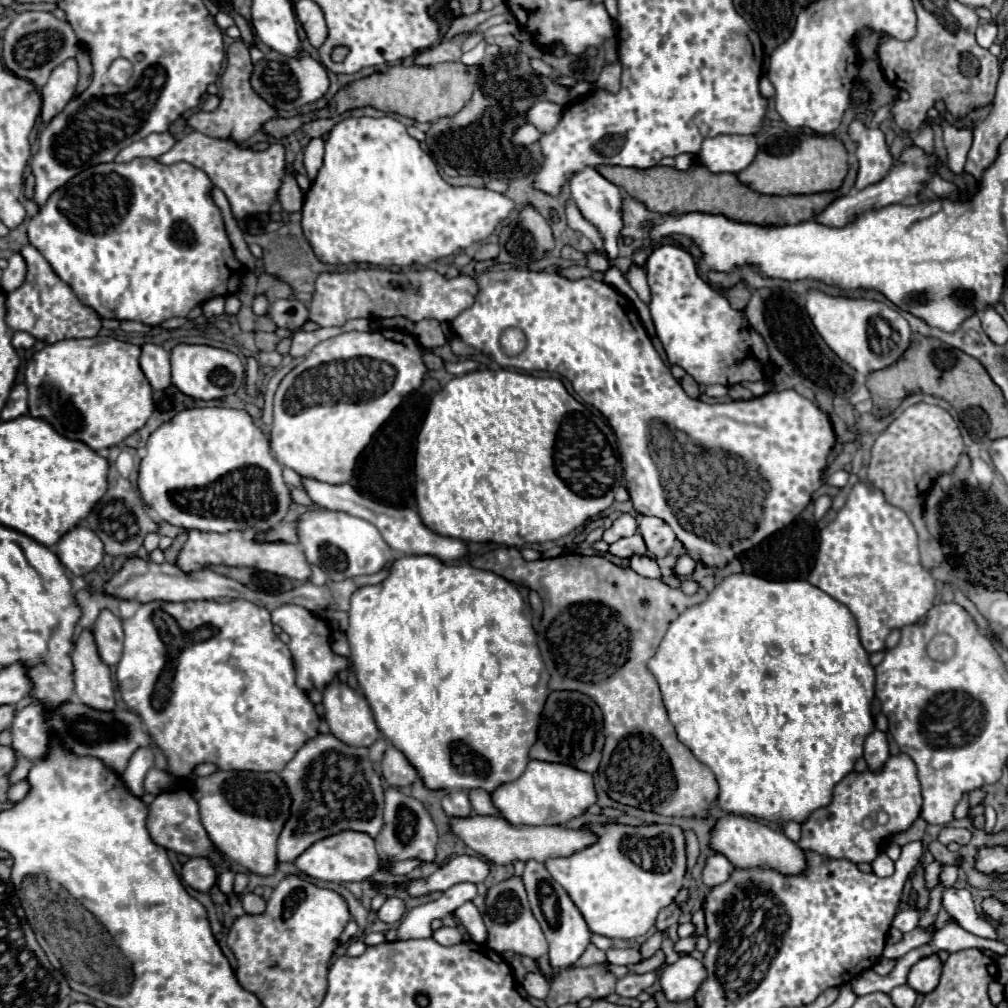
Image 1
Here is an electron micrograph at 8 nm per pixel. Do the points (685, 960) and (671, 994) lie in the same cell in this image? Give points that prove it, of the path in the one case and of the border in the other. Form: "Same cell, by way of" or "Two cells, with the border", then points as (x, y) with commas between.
Same cell, by way of (672, 977)

